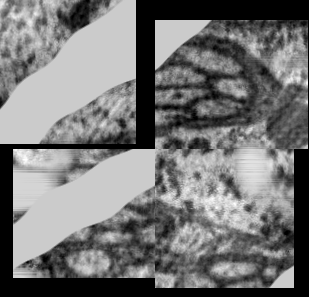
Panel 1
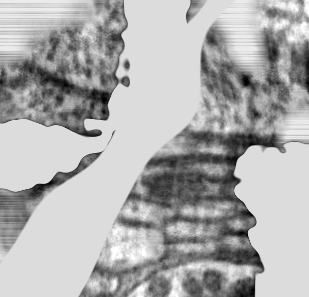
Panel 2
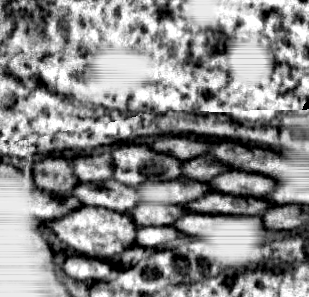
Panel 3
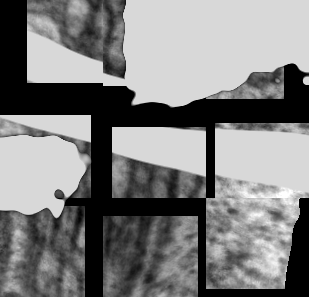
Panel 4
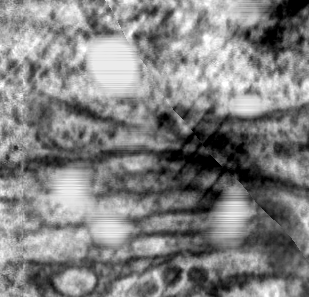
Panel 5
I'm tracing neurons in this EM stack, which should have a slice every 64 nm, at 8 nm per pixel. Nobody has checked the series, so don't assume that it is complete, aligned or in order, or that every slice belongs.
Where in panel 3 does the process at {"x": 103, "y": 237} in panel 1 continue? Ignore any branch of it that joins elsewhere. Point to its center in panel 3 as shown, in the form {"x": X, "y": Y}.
{"x": 151, "y": 237}

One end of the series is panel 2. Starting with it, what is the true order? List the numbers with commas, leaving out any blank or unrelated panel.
2, 3, 4, 5, 1

